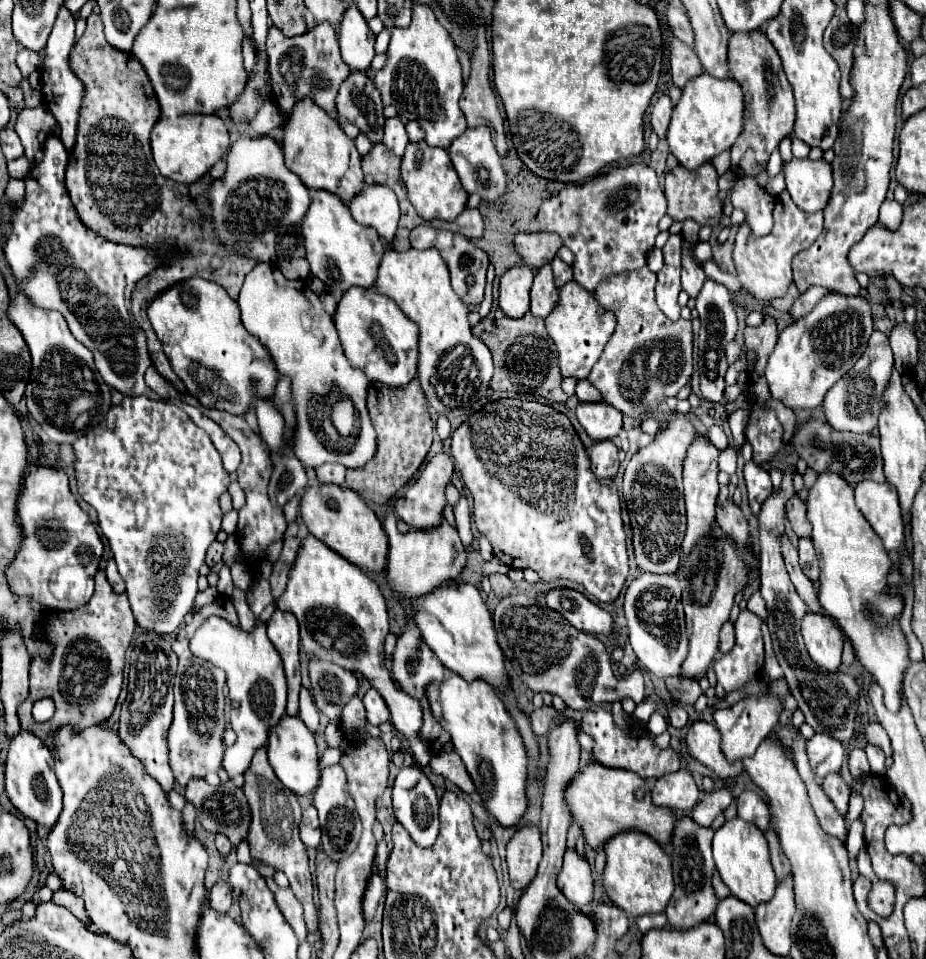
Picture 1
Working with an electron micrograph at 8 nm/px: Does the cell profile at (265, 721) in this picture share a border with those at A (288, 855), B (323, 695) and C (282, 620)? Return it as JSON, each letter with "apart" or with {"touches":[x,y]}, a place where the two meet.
{"A":{"touches":[252,758]},"B":"apart","C":{"touches":[282,664]}}

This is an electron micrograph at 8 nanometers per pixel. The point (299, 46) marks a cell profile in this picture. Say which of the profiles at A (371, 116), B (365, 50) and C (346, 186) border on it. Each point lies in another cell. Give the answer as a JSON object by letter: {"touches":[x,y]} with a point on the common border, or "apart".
{"A":{"touches":[336,97]},"B":{"touches":[340,52]},"C":{"touches":[316,106]}}

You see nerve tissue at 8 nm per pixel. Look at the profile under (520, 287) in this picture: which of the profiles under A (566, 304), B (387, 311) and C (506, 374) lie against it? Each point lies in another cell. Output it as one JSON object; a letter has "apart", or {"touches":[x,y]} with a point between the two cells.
{"A":"apart","B":"apart","C":{"touches":[516,318]}}

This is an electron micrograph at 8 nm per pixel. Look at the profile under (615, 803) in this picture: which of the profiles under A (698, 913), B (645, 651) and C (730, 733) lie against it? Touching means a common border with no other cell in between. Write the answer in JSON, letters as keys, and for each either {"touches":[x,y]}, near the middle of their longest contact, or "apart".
{"A":{"touches":[672,833]},"B":"apart","C":"apart"}

